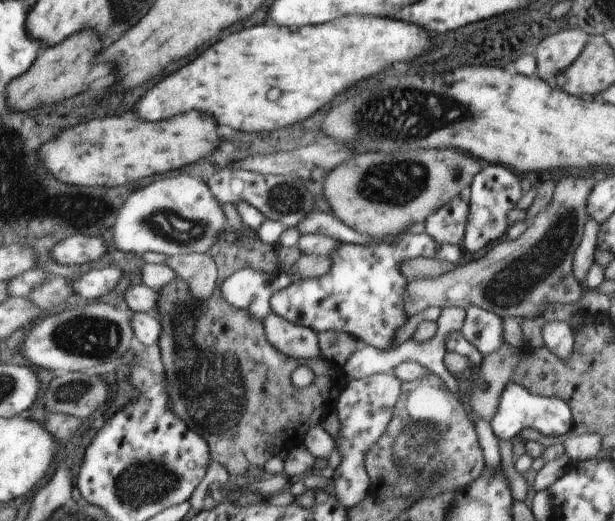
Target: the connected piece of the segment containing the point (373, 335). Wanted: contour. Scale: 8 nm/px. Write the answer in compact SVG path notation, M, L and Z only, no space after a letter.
M406 231L391 242L370 242L362 245L354 242L342 242L331 255L329 270L316 278L297 280L290 283L282 290L278 290L271 298L271 311L279 316L284 316L288 321L300 324L316 333L322 331L336 331L336 333L348 333L352 335L359 345L370 346L377 350L389 350L393 347L396 329L406 325L409 315L405 310L403 295L409 281L401 272L401 266L407 260L416 258L437 259L458 263L466 256L461 245L439 244L425 231L421 234L413 234Z

